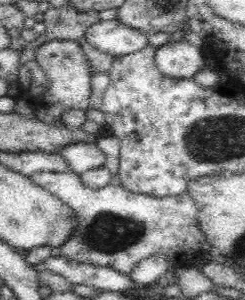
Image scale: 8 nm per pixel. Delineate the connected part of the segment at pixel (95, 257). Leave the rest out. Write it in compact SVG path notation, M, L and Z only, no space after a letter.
M33 172L27 176L37 186L53 194L59 201L67 205L75 213L75 228L71 236L60 246L61 255L72 258L77 262L89 263L92 265L108 266L121 274L130 274L132 268L149 254L164 254L174 267L183 268L191 265L198 265L211 244L201 233L197 225L197 205L190 198L187 192L176 196L165 198L154 198L147 194L133 193L123 187L122 184L115 186L109 184L99 189L91 189L81 181L80 175L71 172Z

